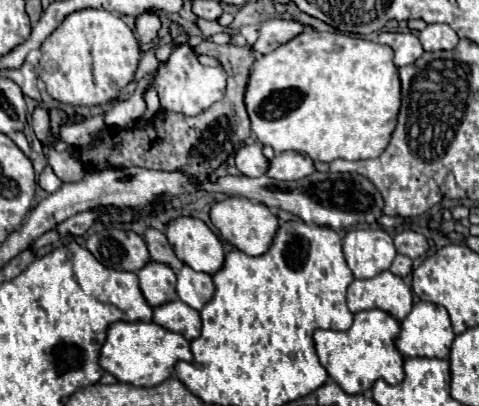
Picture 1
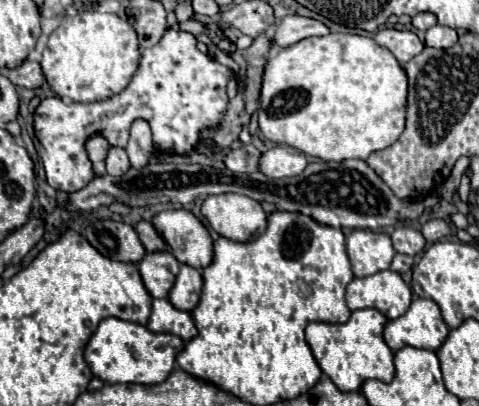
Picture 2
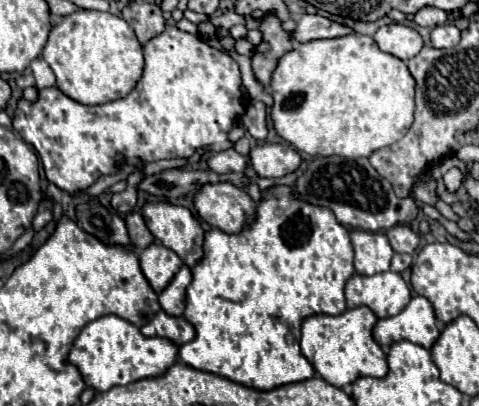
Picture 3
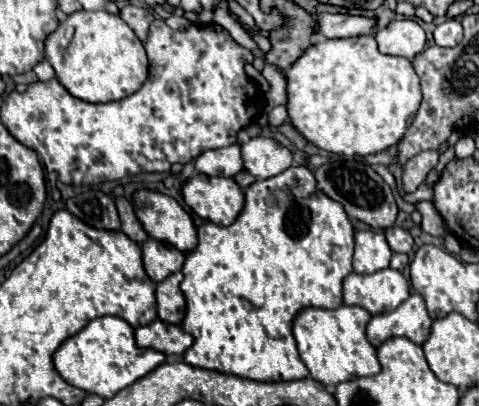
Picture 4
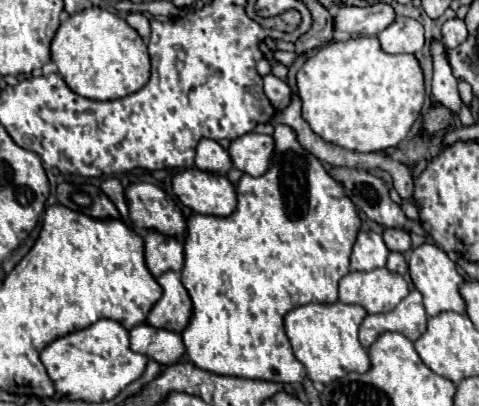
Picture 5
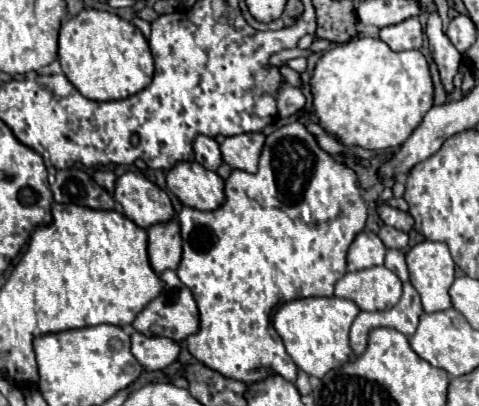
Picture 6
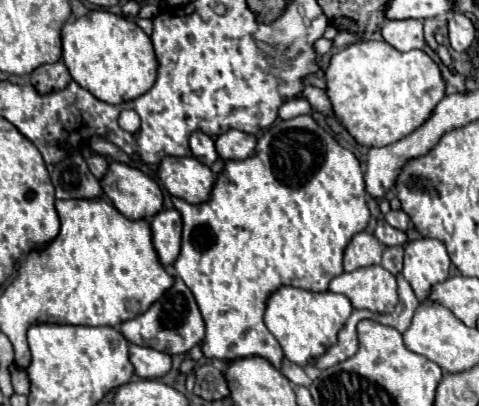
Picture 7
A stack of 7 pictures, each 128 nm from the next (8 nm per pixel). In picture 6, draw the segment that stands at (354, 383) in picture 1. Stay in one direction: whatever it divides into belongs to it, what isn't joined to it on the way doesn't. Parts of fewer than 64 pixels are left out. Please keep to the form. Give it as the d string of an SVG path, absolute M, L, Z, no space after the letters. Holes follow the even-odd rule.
M302 298L286 302L274 314L274 328L284 340L284 346L296 366L304 370L308 376L324 378L330 370L340 368L354 360L354 352L350 348L350 326L360 314L360 308L352 304L352 300L332 298Z

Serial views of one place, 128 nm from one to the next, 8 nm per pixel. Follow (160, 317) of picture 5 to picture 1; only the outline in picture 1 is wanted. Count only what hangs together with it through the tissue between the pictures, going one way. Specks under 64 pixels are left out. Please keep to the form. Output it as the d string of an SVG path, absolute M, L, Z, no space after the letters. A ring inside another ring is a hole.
M184 266L178 272L178 286L176 286L176 294L178 298L188 304L194 310L202 310L214 296L216 286L210 274L204 272L196 272L188 266Z

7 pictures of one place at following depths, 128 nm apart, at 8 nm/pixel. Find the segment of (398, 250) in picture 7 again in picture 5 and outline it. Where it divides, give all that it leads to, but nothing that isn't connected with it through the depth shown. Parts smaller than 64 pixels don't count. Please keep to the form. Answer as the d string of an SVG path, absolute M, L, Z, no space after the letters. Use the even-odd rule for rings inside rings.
M392 252L392 254L388 256L386 268L392 270L392 272L398 272L398 274L402 274L402 276L408 272L408 264L406 264L406 260L404 260L404 256L402 256L400 252Z

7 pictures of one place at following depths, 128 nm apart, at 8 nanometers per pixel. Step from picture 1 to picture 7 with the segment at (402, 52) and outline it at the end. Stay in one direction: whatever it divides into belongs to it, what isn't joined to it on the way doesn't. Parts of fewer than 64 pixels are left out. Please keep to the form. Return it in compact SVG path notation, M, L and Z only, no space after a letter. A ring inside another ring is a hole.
M390 20L380 30L382 38L400 52L416 50L424 46L422 20Z

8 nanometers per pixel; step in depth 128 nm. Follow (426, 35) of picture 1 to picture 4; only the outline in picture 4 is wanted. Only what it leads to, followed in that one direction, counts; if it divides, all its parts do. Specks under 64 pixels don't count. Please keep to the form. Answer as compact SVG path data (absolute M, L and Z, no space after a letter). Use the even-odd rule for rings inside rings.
M444 20L434 30L434 42L442 48L452 48L462 40L462 26L458 20Z

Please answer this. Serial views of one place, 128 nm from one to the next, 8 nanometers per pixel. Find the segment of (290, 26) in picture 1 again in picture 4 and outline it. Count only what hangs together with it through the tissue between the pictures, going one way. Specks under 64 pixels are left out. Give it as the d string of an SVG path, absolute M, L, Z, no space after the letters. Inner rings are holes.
M318 14L316 22L316 34L324 38L352 38L360 34L370 34L374 28L372 18L348 14Z

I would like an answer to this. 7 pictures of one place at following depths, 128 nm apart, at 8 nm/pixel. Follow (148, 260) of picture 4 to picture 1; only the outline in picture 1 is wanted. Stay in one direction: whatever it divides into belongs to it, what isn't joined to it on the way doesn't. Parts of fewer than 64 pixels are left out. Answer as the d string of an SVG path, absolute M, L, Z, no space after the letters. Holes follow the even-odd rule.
M148 262L138 272L138 278L140 278L140 290L152 308L168 304L178 298L176 296L176 274L166 264Z

